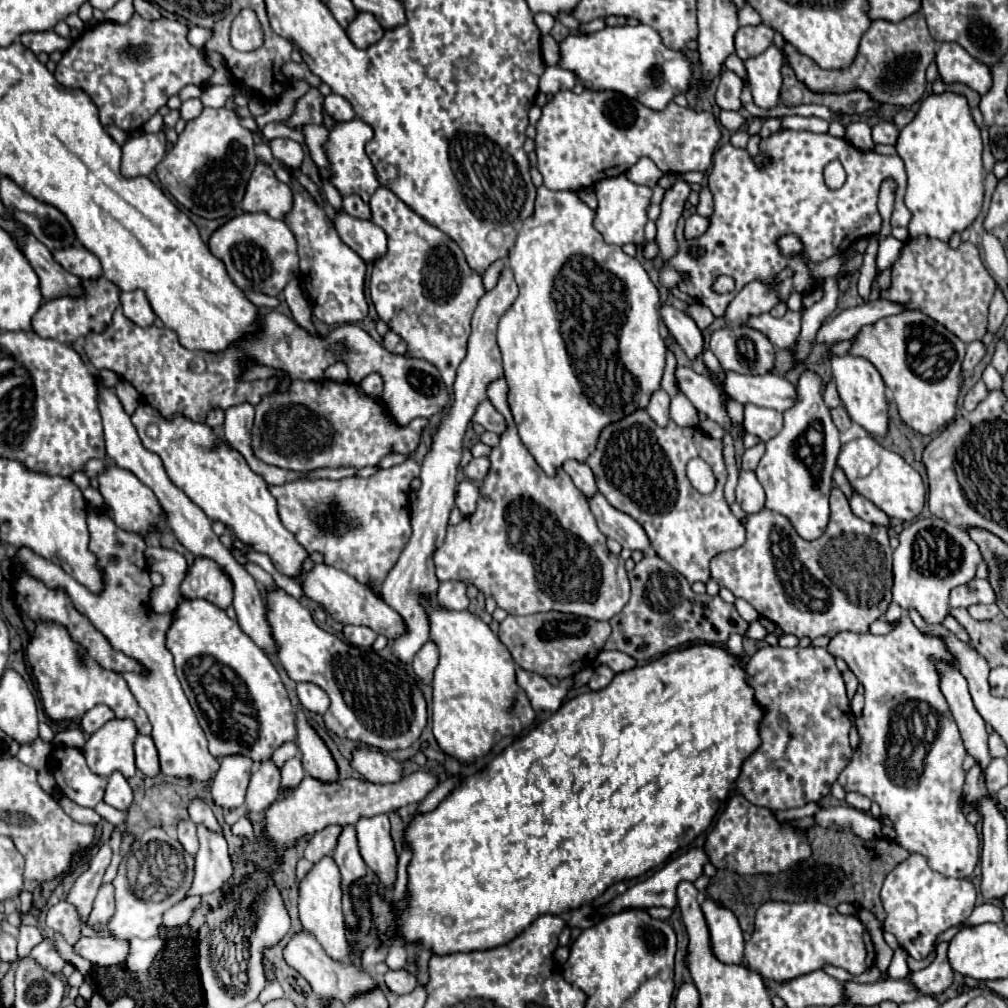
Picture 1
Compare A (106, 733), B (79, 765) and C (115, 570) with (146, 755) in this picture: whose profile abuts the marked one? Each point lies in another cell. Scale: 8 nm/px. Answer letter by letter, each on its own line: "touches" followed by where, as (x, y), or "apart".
A: touches (134, 752)
B: apart
C: touches (157, 752)

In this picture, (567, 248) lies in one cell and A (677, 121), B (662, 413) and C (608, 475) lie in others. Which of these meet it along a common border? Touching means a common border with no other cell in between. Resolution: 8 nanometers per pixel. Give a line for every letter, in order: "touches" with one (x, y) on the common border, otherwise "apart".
A: touches (557, 190)
B: touches (650, 397)
C: touches (607, 425)

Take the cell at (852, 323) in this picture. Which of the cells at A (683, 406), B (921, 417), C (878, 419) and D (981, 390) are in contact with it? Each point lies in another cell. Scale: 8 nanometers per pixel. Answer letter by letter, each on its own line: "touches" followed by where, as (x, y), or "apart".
A: apart
B: touches (876, 321)
C: touches (844, 340)
D: apart

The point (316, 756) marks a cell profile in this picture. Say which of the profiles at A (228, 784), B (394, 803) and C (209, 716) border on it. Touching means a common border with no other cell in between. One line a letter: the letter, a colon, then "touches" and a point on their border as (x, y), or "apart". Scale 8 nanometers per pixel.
A: apart
B: touches (322, 779)
C: touches (295, 724)

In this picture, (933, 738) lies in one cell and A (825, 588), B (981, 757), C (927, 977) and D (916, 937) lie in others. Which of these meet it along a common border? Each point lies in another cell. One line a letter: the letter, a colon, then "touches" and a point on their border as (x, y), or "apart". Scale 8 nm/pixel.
A: touches (850, 631)
B: touches (948, 702)
C: apart
D: touches (933, 869)

